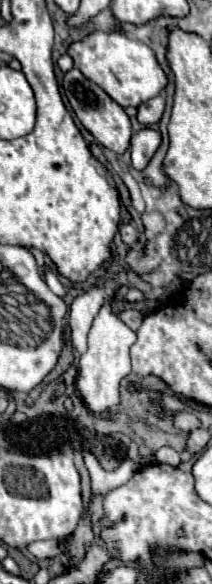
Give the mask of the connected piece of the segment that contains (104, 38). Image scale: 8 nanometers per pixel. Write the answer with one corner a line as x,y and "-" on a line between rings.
94,30
82,40
76,40
68,46
68,56
88,80
98,84
112,100
120,106
138,108
142,102
158,96
166,86
164,70
158,66
154,52
144,42
132,40
122,32
100,32

